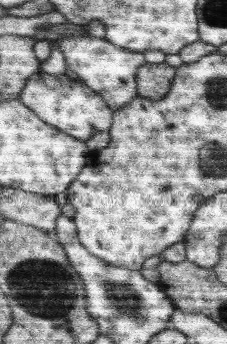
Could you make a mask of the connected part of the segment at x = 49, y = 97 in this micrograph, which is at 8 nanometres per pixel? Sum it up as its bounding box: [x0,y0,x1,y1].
[18,70,112,141]

